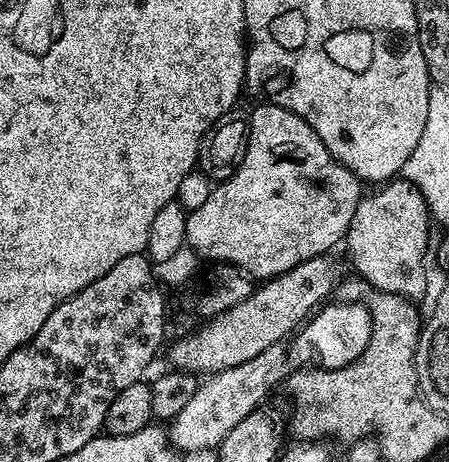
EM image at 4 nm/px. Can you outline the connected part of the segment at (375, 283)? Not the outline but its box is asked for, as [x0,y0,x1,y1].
[343,178,431,302]

